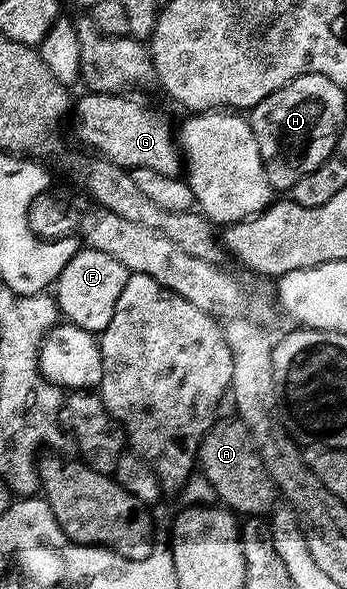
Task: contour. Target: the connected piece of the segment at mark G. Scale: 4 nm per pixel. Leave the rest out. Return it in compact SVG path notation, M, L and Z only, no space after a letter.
M85 91L78 101L76 98L71 109L74 135L83 144L90 145L94 154L115 163L120 169L132 171L139 167L151 167L151 171L159 171L159 175L181 177L183 158L174 126L169 126L163 114L144 109L139 102L129 99L120 93Z

